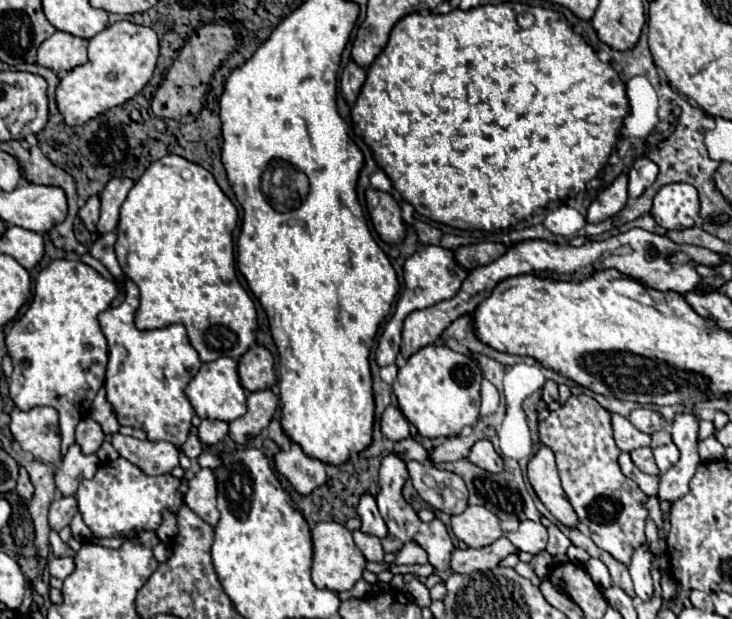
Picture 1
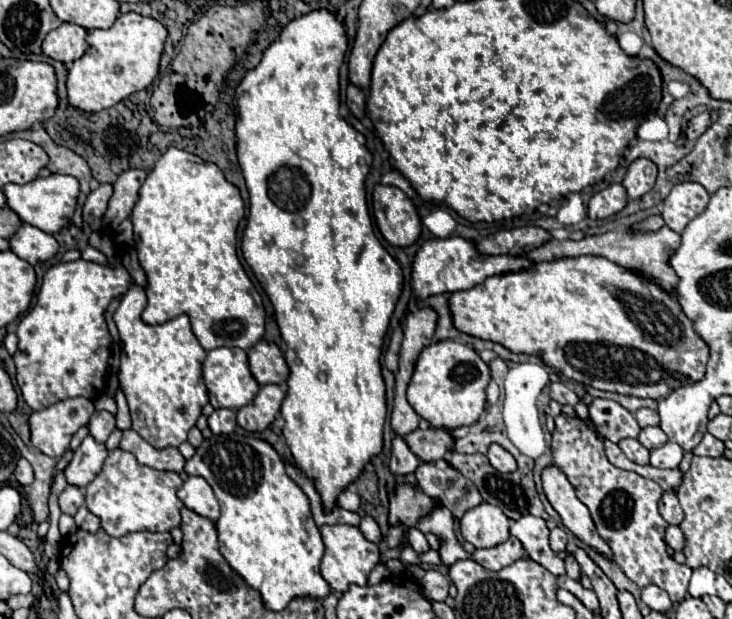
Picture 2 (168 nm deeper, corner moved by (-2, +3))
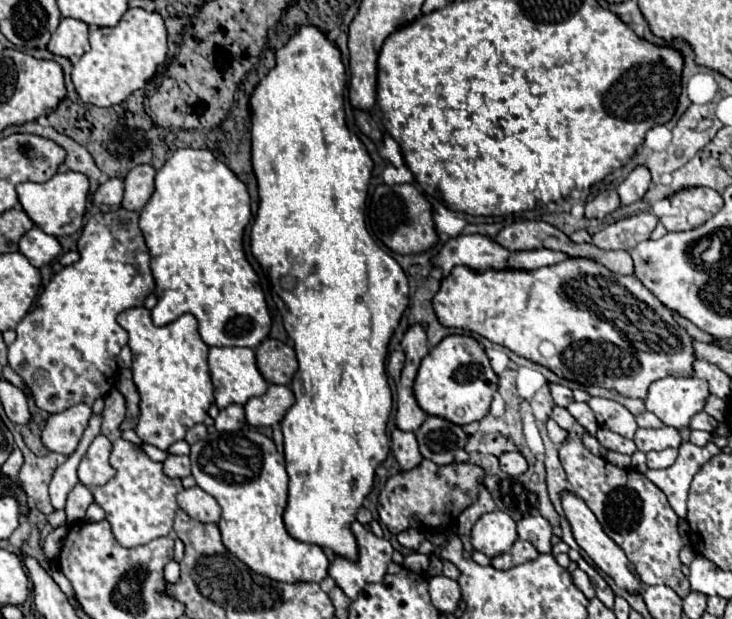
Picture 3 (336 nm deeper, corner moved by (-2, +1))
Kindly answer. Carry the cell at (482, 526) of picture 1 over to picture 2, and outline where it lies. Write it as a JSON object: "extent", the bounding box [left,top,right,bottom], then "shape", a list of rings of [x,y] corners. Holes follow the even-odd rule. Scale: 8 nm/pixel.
{"extent":[461,503,509,549],"shape":[[[481,503],[465,513],[461,533],[477,549],[495,547],[509,539],[509,519],[499,507]]]}

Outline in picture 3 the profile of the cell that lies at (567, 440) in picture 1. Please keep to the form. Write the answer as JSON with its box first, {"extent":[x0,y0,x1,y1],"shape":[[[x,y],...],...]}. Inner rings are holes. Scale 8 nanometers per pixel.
{"extent":[559,431,691,599],"shape":[[[567,431],[567,439],[559,447],[559,459],[573,491],[595,513],[607,537],[625,551],[627,559],[635,565],[639,579],[645,585],[667,585],[681,599],[687,597],[691,593],[689,579],[681,573],[679,561],[679,551],[687,545],[687,539],[679,535],[679,517],[671,509],[667,497],[663,497],[663,491],[643,473],[635,469],[619,469],[591,453],[583,439],[573,431]]]}

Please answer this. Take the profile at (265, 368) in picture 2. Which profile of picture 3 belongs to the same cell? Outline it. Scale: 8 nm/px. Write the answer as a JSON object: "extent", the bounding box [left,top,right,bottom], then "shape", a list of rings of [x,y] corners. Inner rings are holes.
{"extent":[255,339,297,385],"shape":[[[265,339],[255,347],[257,367],[267,383],[289,385],[295,371],[297,359],[295,351],[277,339]]]}

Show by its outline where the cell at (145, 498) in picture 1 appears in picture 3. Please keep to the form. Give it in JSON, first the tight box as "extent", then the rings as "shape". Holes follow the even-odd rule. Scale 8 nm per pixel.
{"extent":[91,439,183,547],"shape":[[[117,439],[113,443],[113,451],[111,451],[111,467],[115,469],[115,477],[109,479],[105,485],[95,487],[91,493],[95,497],[95,503],[105,511],[105,519],[111,525],[111,531],[115,535],[115,539],[123,545],[123,547],[135,547],[135,545],[143,545],[151,539],[169,535],[173,531],[173,519],[175,519],[175,511],[177,511],[177,501],[175,495],[183,489],[181,479],[171,479],[161,471],[161,463],[151,461],[143,451],[139,451],[133,443]]]}

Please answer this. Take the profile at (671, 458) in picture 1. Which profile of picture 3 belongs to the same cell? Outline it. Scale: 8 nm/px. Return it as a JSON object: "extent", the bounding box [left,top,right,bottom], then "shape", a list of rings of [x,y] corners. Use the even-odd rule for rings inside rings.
{"extent":[647,449,679,469],"shape":[[[663,449],[663,451],[649,451],[647,453],[647,465],[649,469],[665,469],[671,467],[677,459],[679,449]]]}

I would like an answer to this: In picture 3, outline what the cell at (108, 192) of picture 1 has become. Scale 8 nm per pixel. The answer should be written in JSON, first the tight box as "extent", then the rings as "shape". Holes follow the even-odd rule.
{"extent":[121,165,155,213],"shape":[[[139,165],[131,169],[131,173],[125,177],[125,195],[121,207],[139,213],[153,193],[153,177],[155,169],[151,165]]]}

